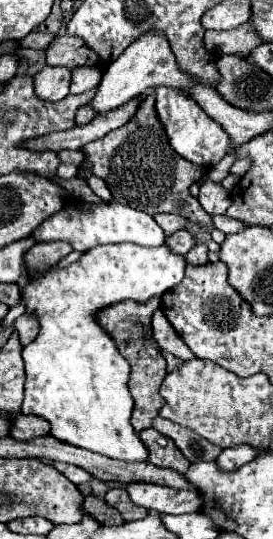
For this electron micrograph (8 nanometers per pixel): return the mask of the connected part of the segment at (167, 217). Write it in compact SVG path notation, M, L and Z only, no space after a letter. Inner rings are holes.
M161 213L161 215L155 215L153 219L163 227L165 235L169 235L177 229L185 229L185 219L179 215L173 215L173 213Z

